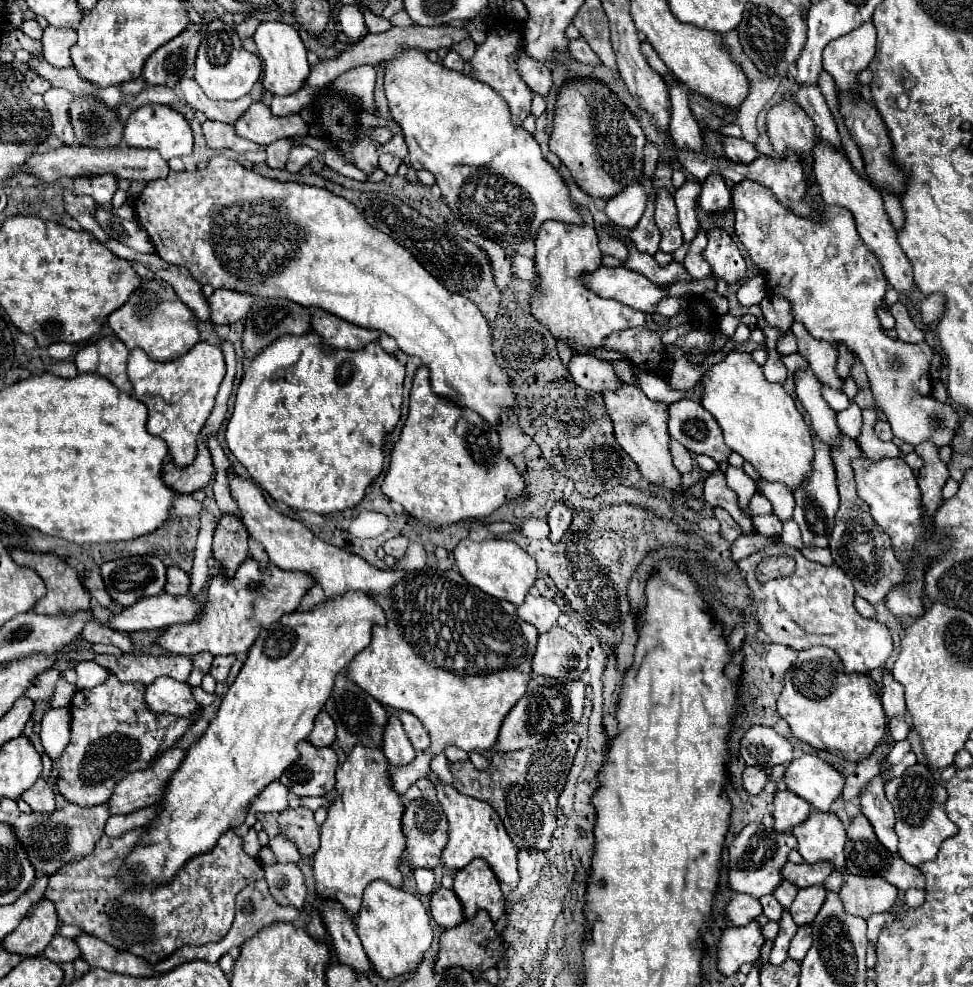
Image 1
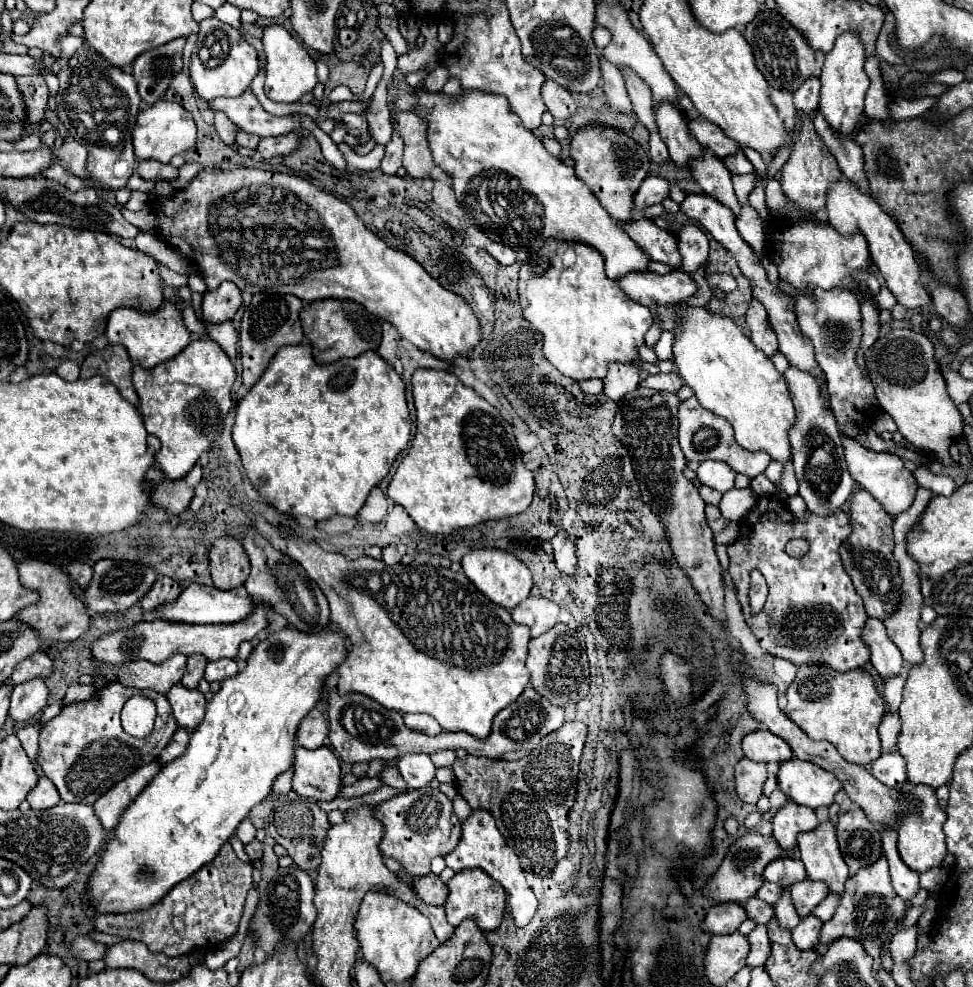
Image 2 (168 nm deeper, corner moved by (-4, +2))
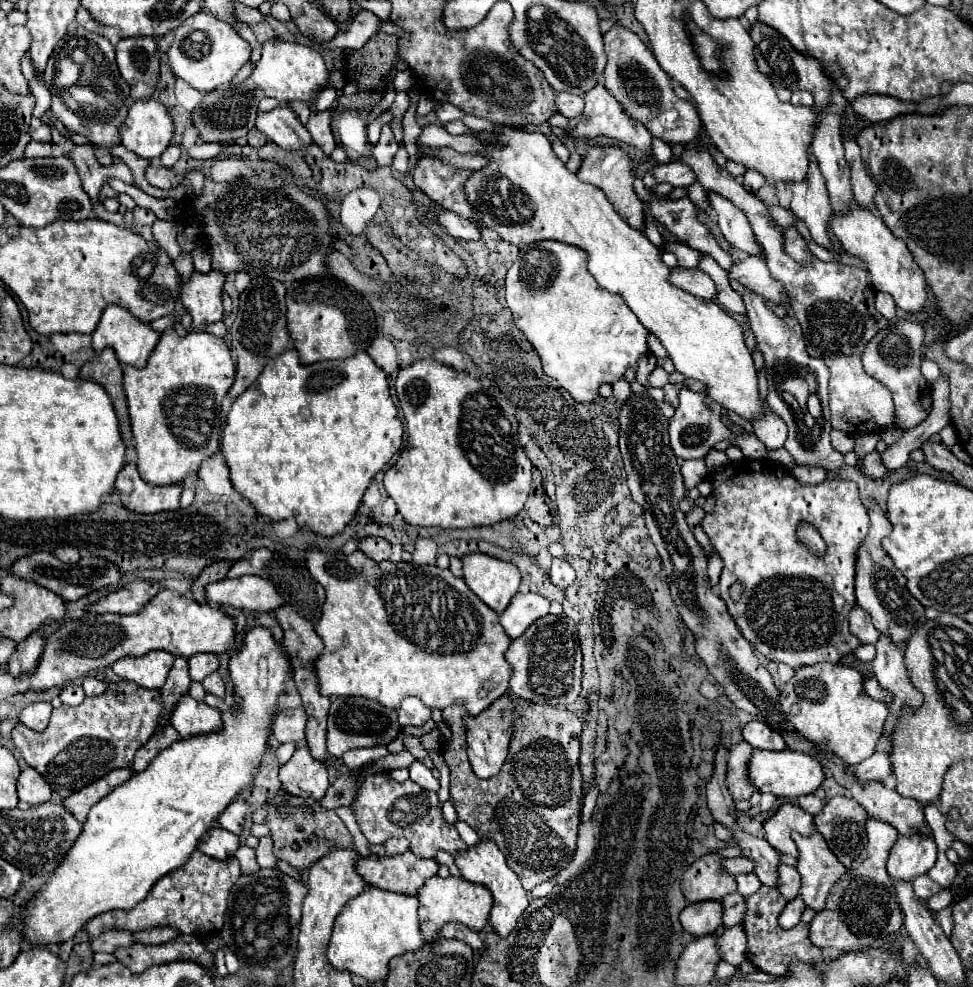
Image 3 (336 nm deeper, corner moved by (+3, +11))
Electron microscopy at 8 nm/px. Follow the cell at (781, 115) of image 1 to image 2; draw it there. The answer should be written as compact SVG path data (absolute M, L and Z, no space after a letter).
M801 117L801 131L797 135L797 141L791 149L791 157L783 167L781 173L781 189L793 201L801 211L815 215L821 207L825 207L827 191L835 181L843 179L843 173L839 171L837 159L831 155L831 151L825 147L821 135L817 135L813 123L809 117Z

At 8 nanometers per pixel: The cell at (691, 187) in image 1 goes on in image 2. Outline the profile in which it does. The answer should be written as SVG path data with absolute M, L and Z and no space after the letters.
M685 225L679 235L679 253L683 257L683 271L693 275L697 269L709 265L709 241L695 225Z

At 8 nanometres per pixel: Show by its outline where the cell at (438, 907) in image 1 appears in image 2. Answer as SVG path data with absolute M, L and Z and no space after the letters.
M433 873L413 881L413 891L427 905L443 905L447 899L447 885Z

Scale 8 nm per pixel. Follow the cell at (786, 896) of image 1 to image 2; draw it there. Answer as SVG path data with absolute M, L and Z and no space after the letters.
M763 883L763 887L759 887L757 891L757 897L769 905L775 905L779 901L779 895L781 895L781 887L775 883Z

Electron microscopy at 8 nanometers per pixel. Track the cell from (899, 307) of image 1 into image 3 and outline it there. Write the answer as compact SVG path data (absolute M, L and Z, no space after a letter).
M878 292L876 294L876 310L884 318L894 320L894 316L896 316L896 302L894 302L894 298L890 294L886 294L886 292Z

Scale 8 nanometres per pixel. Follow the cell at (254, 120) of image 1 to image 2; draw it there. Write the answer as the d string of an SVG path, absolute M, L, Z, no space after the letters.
M217 111L213 125L215 125L215 131L217 131L217 135L221 137L221 141L227 143L227 145L233 145L233 141L235 141L235 131L239 131L239 129L235 127L235 123L231 123L225 113Z

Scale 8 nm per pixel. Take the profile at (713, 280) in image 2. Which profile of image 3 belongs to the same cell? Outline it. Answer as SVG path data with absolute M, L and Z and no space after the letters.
M746 256L742 258L736 266L732 266L728 270L728 278L730 280L738 280L740 284L744 284L746 288L750 288L752 292L772 300L772 302L788 302L784 288L780 286L780 282L776 282L766 268L766 260L760 256Z

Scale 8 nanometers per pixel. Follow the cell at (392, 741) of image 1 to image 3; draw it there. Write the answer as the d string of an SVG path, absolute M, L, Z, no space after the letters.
M414 760L408 770L410 770L410 780L412 780L412 782L416 782L416 784L428 788L428 790L438 790L438 788L440 788L440 786L438 786L438 780L436 780L436 778L432 776L432 772L424 766L424 762Z

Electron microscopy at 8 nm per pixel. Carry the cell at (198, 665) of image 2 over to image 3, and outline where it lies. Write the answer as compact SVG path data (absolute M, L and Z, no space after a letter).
M176 656L174 666L166 678L166 684L162 688L162 702L164 702L164 712L160 716L160 726L166 724L166 716L174 708L174 704L184 696L190 688L190 674L188 674L188 658Z

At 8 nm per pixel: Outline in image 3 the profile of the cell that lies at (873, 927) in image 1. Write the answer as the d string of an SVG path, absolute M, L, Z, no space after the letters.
M918 876L918 878L912 880L912 884L914 884L916 896L918 896L922 902L926 902L932 894L936 894L936 892L940 890L940 886L938 886L934 880L930 880L928 876Z

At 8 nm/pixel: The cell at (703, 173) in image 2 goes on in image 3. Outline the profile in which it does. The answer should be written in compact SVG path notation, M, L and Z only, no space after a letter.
M708 192L708 200L710 200L710 206L714 208L716 212L716 218L718 218L718 226L720 226L720 232L724 234L724 238L744 250L746 254L760 254L764 256L762 248L754 242L754 232L750 228L750 222L748 218L742 214L742 210L738 206L734 206L728 198L720 196L718 192Z

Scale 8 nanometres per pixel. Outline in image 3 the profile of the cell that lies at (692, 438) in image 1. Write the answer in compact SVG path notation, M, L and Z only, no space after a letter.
M688 388L680 390L680 404L674 412L674 416L670 418L670 446L674 450L674 454L682 460L688 458L704 458L708 454L708 450L712 450L718 442L730 442L736 436L732 434L732 430L722 422L722 410L720 406L716 406L716 402L712 402L712 398L708 398L702 392L692 392Z

